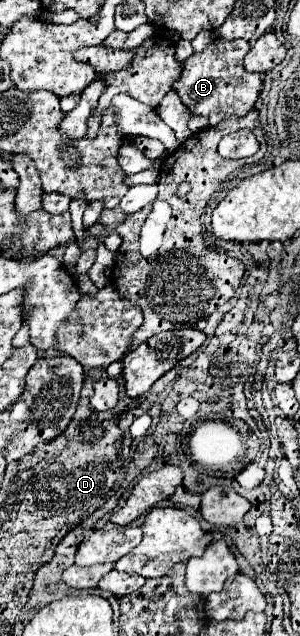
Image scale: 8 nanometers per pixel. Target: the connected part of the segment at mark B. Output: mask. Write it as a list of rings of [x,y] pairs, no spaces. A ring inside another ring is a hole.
[[[214,38],[202,54],[194,54],[186,60],[182,76],[172,84],[184,106],[192,114],[208,118],[208,126],[216,126],[230,116],[242,118],[254,108],[262,90],[262,76],[244,68],[242,60],[248,50],[250,44],[246,40]]]

